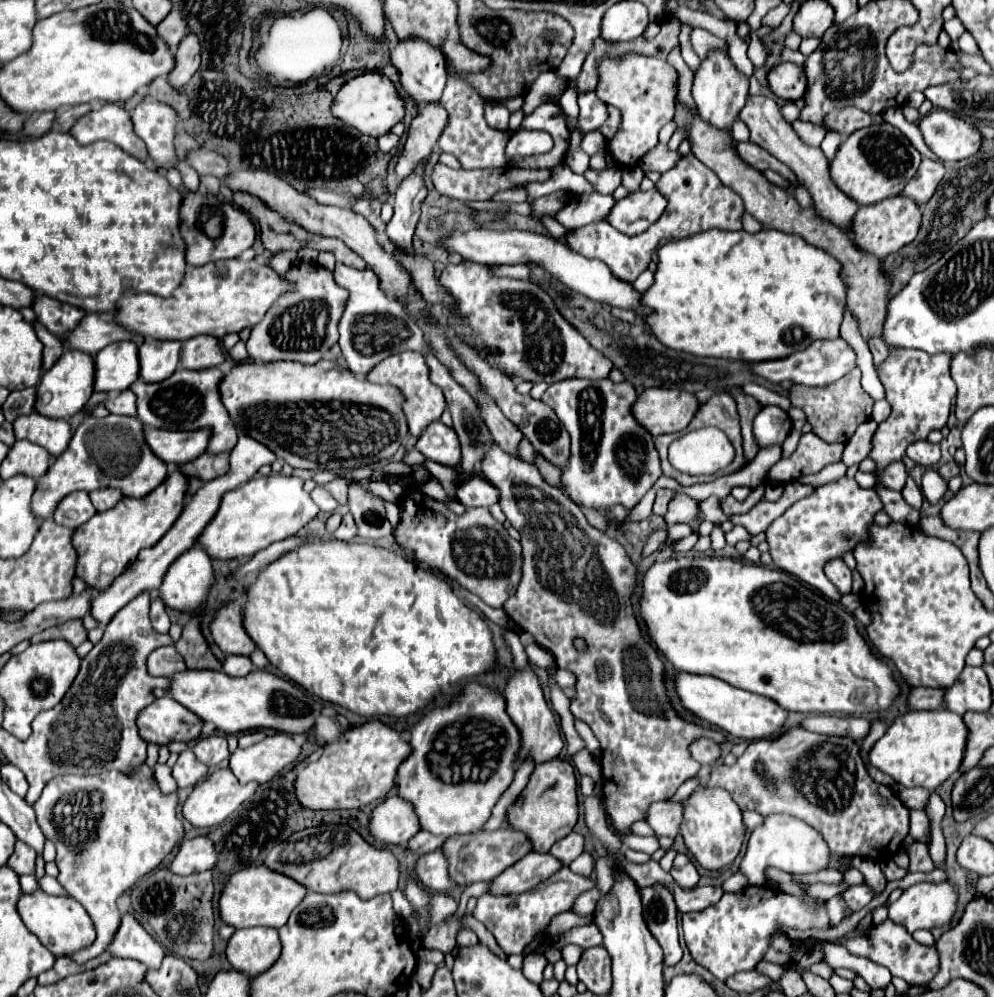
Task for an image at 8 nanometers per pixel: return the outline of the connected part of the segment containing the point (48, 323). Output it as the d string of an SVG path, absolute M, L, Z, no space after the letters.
M38 295L32 309L36 311L38 321L56 337L64 337L86 315L84 309L74 307L70 303L62 303L46 295Z

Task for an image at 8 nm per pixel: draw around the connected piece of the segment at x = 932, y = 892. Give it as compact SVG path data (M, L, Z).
M948 879L942 883L916 883L908 887L890 907L888 907L888 917L894 923L900 923L902 927L908 929L908 933L914 933L916 929L936 929L936 927L946 927L952 921L952 915L956 913L958 907L958 889L954 883Z

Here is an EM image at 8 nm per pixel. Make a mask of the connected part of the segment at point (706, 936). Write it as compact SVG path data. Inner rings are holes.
M766 885L744 887L738 893L724 893L716 905L710 905L708 909L698 913L682 915L686 945L694 961L708 969L720 981L726 981L738 971L754 969L754 965L770 947L770 935L776 931L778 923L800 929L828 927L828 915L824 911L824 905L820 905L816 915L812 915L806 911L800 899L784 895L782 891L770 889Z

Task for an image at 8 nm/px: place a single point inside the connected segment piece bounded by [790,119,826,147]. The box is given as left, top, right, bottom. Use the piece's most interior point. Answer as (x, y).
(809, 133)

